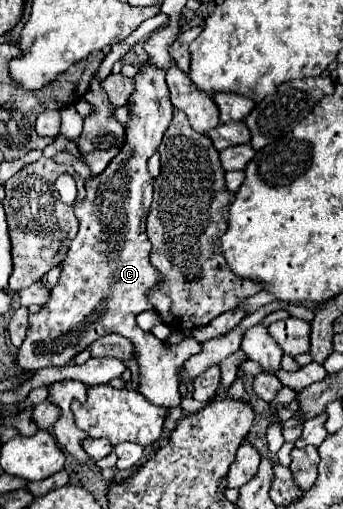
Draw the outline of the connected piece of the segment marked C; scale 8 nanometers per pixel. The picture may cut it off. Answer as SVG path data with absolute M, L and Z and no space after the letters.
M151 60L139 66L133 84L135 90L127 104L129 122L125 124L125 146L121 146L107 170L85 182L87 196L73 204L79 232L61 264L59 284L51 290L51 300L39 314L29 316L27 338L17 352L17 362L27 372L47 366L65 366L99 336L115 332L137 346L141 394L153 404L173 408L181 402L179 370L187 358L201 352L201 344L181 342L167 346L155 336L145 334L135 322L143 310L153 308L149 306L147 294L149 288L159 282L159 274L149 262L151 242L145 232L153 196L153 178L147 172L147 160L161 144L163 132L171 122L173 104L165 84L165 70L157 68Z

